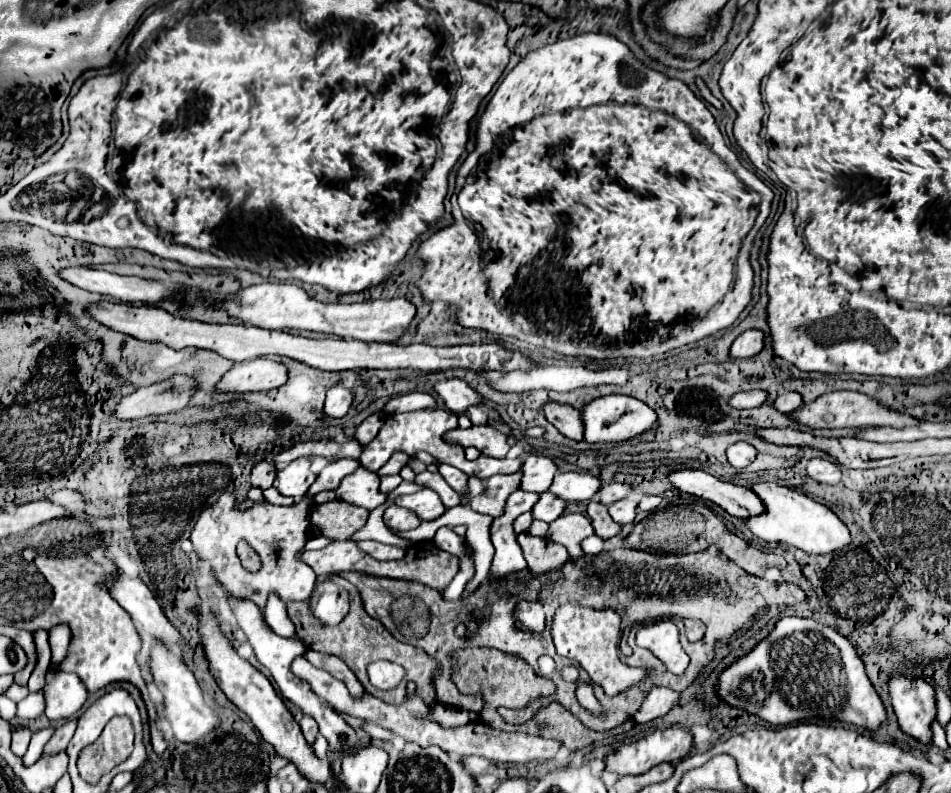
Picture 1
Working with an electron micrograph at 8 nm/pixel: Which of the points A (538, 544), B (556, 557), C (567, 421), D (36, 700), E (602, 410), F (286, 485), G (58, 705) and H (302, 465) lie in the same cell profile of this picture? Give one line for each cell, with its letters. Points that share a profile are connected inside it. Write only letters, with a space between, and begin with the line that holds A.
A B
C
D
E
F H
G

